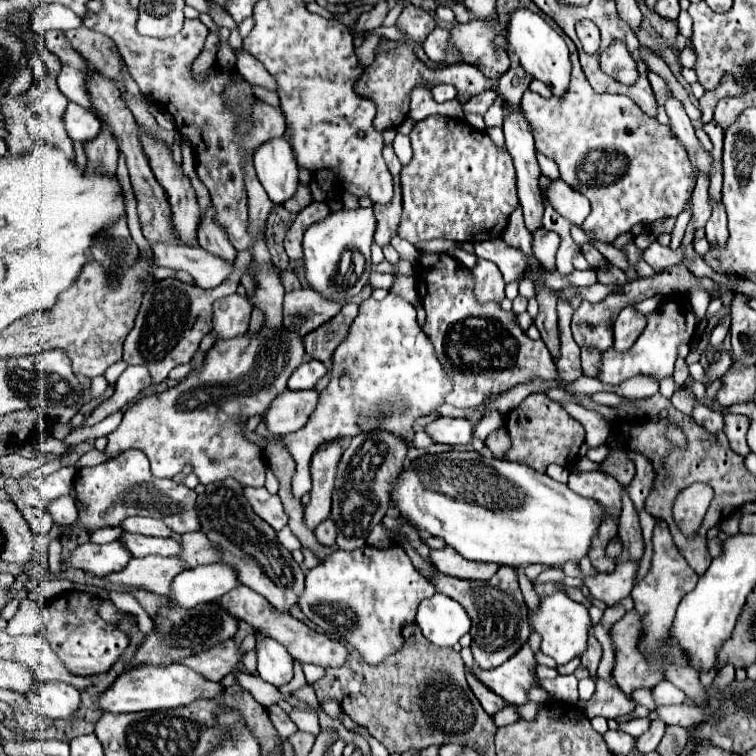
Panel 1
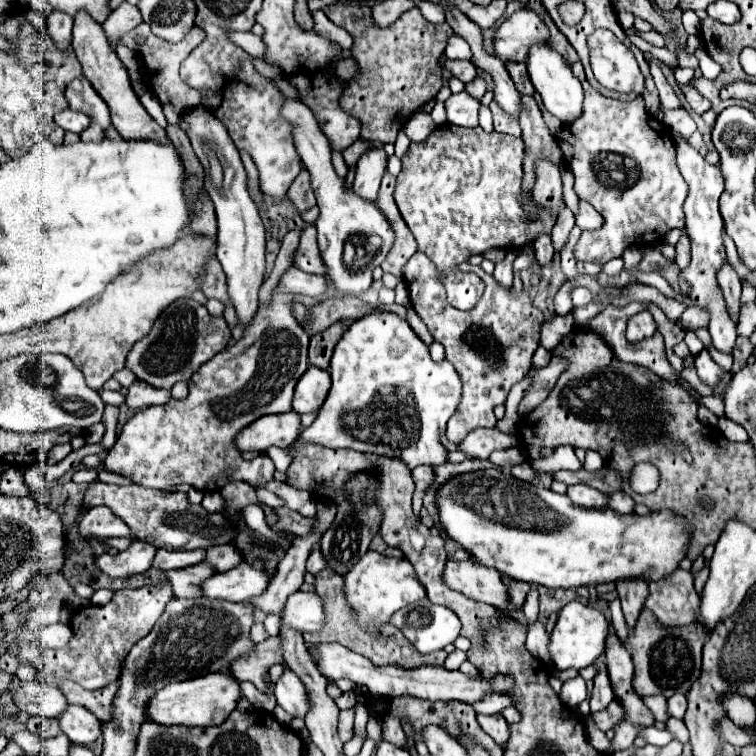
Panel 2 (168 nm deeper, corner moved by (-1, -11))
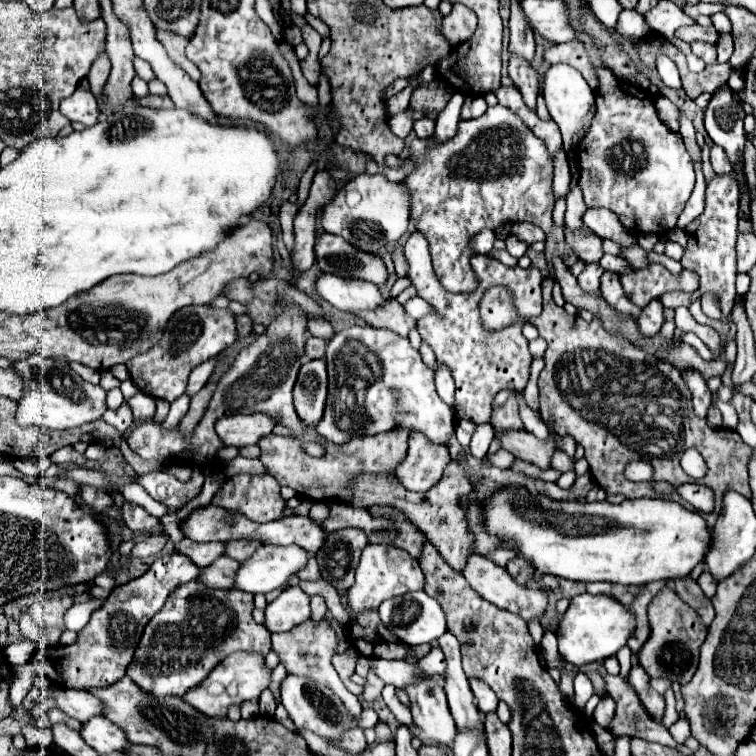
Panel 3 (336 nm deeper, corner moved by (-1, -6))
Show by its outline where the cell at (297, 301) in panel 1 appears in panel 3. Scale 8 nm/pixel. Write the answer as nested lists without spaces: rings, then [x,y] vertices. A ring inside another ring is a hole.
[[[390,298],[390,302],[386,302],[386,306],[380,310],[360,312],[358,316],[374,328],[388,328],[404,338],[408,338],[408,332],[416,328],[416,320],[406,314],[406,310],[402,308],[402,304],[398,304],[396,298]]]

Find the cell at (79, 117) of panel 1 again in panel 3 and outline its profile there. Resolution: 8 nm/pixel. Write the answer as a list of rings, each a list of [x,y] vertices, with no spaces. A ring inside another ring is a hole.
[[[78,86],[78,90],[70,98],[62,100],[60,112],[68,120],[82,122],[86,126],[94,126],[98,122],[98,116],[100,116],[92,90],[90,88],[82,88],[82,86]]]

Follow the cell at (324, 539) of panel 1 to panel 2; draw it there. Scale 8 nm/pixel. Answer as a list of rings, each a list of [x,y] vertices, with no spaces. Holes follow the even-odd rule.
[[[314,549],[314,551],[310,553],[310,557],[308,557],[306,569],[308,569],[312,575],[316,575],[316,573],[322,571],[324,567],[326,567],[326,559],[322,559],[322,551],[320,551],[320,549]]]

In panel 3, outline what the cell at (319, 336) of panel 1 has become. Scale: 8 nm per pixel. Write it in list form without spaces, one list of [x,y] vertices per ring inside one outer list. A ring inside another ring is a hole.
[[[310,336],[306,340],[306,358],[310,358],[310,360],[312,358],[324,358],[324,354],[326,354],[326,340]]]

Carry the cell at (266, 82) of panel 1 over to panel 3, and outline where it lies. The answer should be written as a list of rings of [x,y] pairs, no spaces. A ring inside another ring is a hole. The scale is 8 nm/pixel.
[[[360,174],[338,190],[336,198],[322,212],[322,228],[346,238],[364,252],[380,254],[386,242],[398,240],[410,218],[410,190],[404,182],[390,182],[384,174]]]

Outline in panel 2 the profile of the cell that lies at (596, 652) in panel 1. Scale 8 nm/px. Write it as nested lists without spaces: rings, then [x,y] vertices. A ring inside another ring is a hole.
[[[596,659],[594,665],[596,665],[598,673],[594,677],[594,689],[592,689],[592,695],[590,695],[590,709],[592,711],[600,711],[614,699],[614,693],[612,693],[610,681],[608,681],[604,659]]]

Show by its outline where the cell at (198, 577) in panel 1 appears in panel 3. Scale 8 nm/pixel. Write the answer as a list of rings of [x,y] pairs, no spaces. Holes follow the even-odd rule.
[[[262,546],[252,558],[240,564],[240,570],[236,574],[236,588],[246,590],[250,594],[258,594],[258,592],[266,594],[270,590],[284,588],[288,586],[288,580],[296,576],[298,570],[302,570],[302,566],[306,566],[308,558],[310,554],[300,546]]]

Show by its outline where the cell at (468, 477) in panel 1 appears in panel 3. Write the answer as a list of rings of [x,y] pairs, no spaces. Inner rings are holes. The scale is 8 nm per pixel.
[[[508,486],[498,490],[484,504],[484,520],[486,530],[500,536],[502,540],[512,540],[520,556],[524,556],[536,570],[542,574],[554,574],[568,580],[578,582],[618,582],[618,584],[636,584],[644,586],[654,580],[676,580],[686,578],[694,566],[704,562],[710,552],[712,532],[708,530],[704,518],[698,512],[686,510],[682,504],[672,500],[658,498],[640,498],[640,500],[624,500],[620,504],[610,502],[556,502],[546,496],[540,496],[538,510],[538,494],[528,488]]]

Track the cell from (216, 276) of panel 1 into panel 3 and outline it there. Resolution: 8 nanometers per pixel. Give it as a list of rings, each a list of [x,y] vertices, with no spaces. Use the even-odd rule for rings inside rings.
[[[322,274],[316,282],[318,294],[328,300],[334,308],[346,312],[370,312],[386,304],[378,286],[356,278],[338,278],[332,274]]]

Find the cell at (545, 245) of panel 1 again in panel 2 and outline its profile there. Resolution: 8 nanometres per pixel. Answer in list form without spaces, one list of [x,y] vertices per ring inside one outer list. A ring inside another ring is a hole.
[[[562,209],[562,213],[558,215],[558,221],[556,225],[552,227],[552,245],[554,245],[554,251],[556,251],[556,259],[560,257],[566,241],[568,241],[568,235],[574,227],[574,213],[570,209]]]

